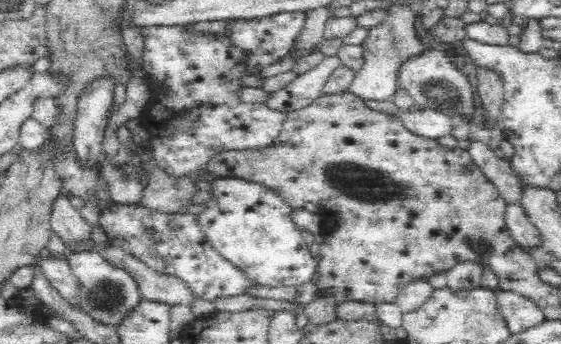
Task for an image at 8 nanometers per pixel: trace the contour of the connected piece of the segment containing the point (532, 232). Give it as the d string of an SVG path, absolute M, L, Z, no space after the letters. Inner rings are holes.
M521 202L508 204L506 208L506 225L513 237L513 241L523 249L531 252L542 246L542 238L537 227L525 214Z

